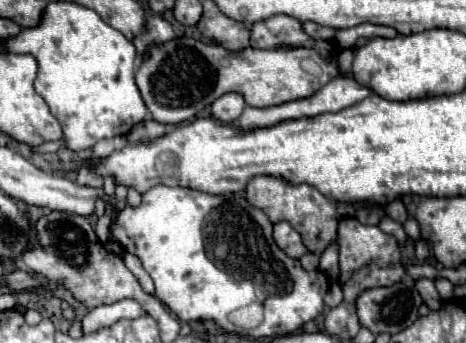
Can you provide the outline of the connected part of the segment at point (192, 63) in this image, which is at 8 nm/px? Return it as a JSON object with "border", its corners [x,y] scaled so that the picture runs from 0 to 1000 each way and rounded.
{"border":[[[384,108],[376,120],[324,143],[324,166],[303,184],[290,230],[328,347],[350,364],[380,364],[401,347],[414,347],[461,289],[491,265],[517,271],[534,312],[582,312],[594,300],[616,300],[620,289],[663,283],[723,219],[727,195],[710,172],[680,160],[680,149],[672,149],[667,137],[590,137],[586,149],[526,137],[526,149],[491,149],[470,125],[436,125],[410,108]]]}

